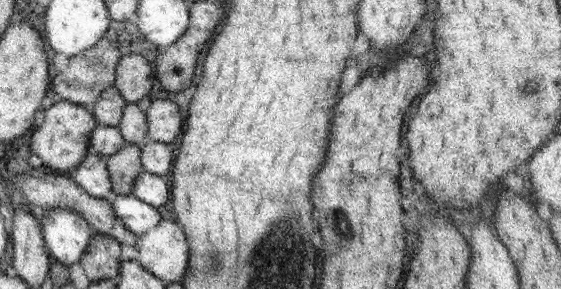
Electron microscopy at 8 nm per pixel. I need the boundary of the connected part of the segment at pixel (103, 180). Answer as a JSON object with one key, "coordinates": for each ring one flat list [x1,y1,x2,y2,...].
{"coordinates":[[86,155,74,172,74,182,90,196,105,199,113,188,108,172,107,156]]}

